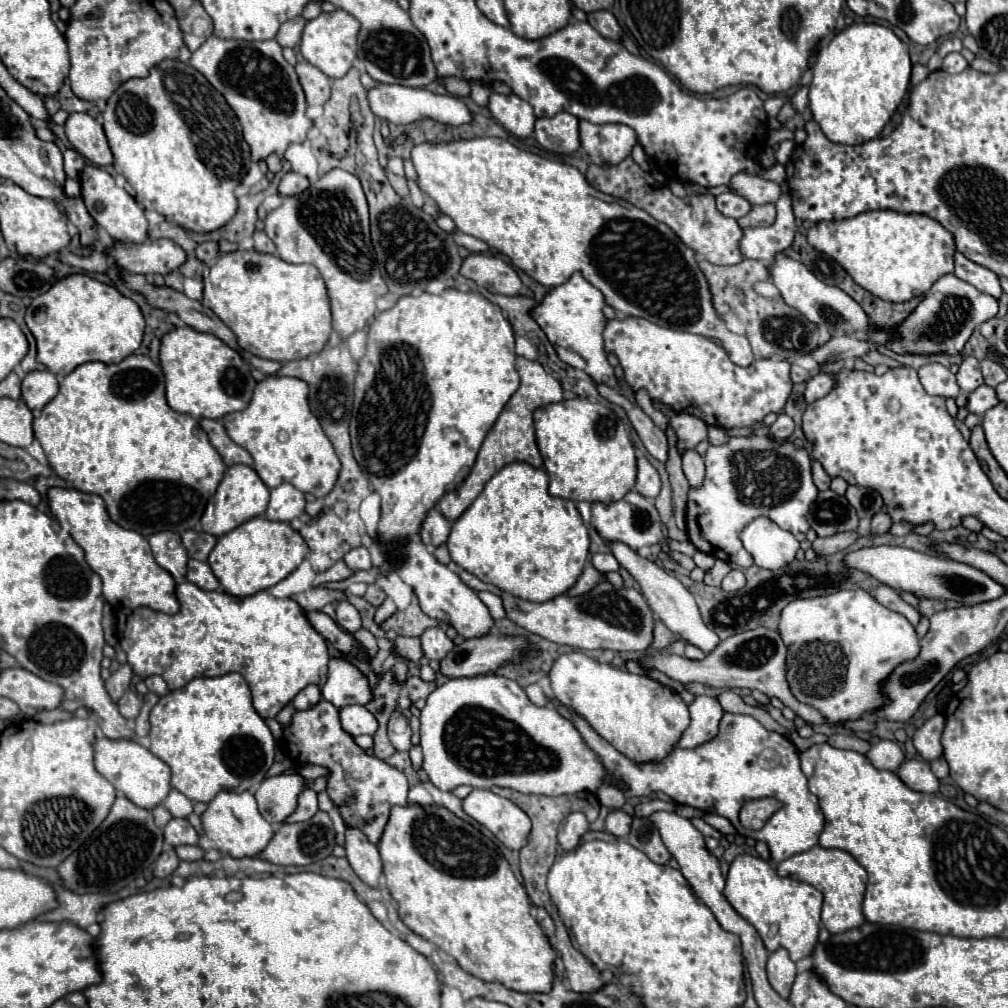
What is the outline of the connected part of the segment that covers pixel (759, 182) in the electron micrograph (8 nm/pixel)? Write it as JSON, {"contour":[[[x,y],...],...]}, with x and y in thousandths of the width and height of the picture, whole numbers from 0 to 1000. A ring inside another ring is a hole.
{"contour":[[[732,172],[722,182],[724,189],[744,199],[744,203],[758,203],[758,201],[770,201],[774,195],[774,184],[768,180],[762,180],[754,174],[744,172]]]}

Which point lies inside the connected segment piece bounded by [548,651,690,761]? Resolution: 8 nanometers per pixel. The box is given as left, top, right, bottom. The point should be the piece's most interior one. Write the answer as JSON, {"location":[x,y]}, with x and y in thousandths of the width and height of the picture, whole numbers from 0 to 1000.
{"location":[638,713]}

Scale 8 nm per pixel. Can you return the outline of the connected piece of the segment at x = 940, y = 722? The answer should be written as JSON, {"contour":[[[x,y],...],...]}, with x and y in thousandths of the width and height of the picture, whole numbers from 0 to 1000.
{"contour":[[[935,707],[921,713],[909,727],[907,727],[907,741],[919,755],[927,755],[935,749],[935,725],[937,725],[938,713]]]}

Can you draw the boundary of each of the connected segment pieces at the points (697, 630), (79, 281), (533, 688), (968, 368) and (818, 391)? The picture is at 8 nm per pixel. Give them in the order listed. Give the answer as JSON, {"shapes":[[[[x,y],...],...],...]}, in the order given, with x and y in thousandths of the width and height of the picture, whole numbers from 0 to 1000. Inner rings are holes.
{"shapes":[[[[605,539],[605,543],[607,543],[607,551],[613,555],[613,559],[615,559],[617,563],[621,563],[621,564],[627,568],[627,572],[635,578],[637,590],[641,592],[647,608],[649,608],[669,630],[677,632],[681,638],[690,640],[690,642],[696,644],[698,648],[704,648],[704,646],[714,638],[712,630],[710,630],[706,624],[702,624],[700,618],[696,616],[694,604],[692,604],[687,588],[685,588],[671,572],[663,570],[663,568],[661,568],[657,563],[653,563],[651,559],[633,553],[631,547],[627,547],[625,543],[621,543],[621,541],[617,541],[617,539]]],[[[67,273],[44,293],[32,297],[26,309],[26,322],[36,336],[38,358],[56,372],[67,372],[87,358],[109,362],[135,350],[145,321],[137,303],[117,287],[85,273]]],[[[534,678],[524,680],[524,682],[522,682],[522,689],[524,689],[524,693],[526,693],[530,699],[534,699],[534,701],[540,701],[540,699],[546,697],[544,689],[540,688],[540,684],[538,684]]],[[[956,354],[952,360],[952,366],[948,370],[948,376],[956,390],[962,390],[968,384],[972,384],[976,380],[974,370],[972,370],[972,358],[968,354]]],[[[812,370],[812,372],[808,372],[808,374],[800,380],[798,396],[800,396],[802,400],[806,400],[806,398],[821,392],[827,382],[829,382],[829,370]]]]}

